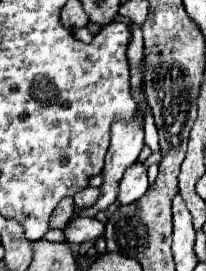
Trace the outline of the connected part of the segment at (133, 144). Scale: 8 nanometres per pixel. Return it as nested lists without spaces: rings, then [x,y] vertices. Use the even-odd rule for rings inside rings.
[[[137,117],[131,123],[121,123],[121,121],[113,123],[111,145],[109,145],[109,151],[105,157],[105,167],[101,171],[103,183],[99,187],[99,191],[101,191],[99,199],[91,207],[75,209],[73,219],[77,219],[79,215],[95,217],[99,211],[103,211],[111,203],[115,203],[119,179],[137,161],[141,149],[143,149],[143,127],[137,123]]]

